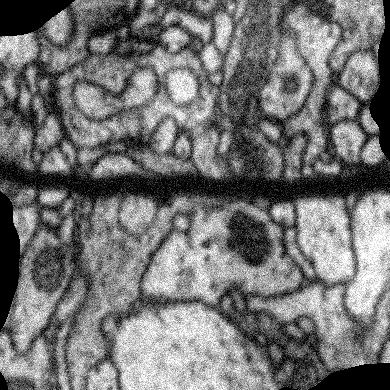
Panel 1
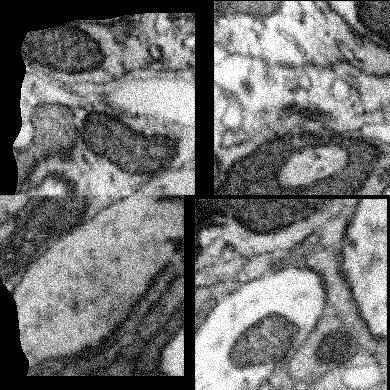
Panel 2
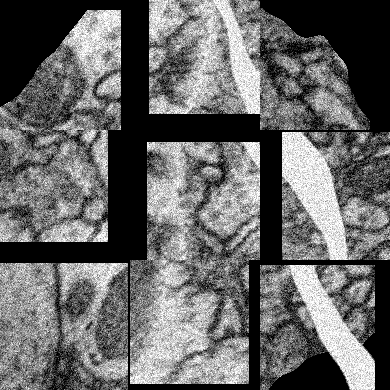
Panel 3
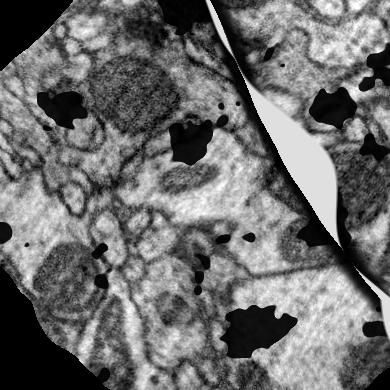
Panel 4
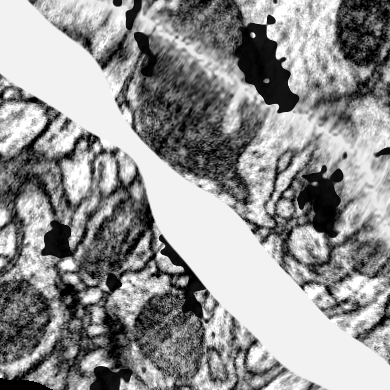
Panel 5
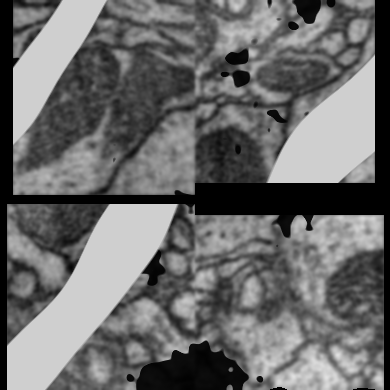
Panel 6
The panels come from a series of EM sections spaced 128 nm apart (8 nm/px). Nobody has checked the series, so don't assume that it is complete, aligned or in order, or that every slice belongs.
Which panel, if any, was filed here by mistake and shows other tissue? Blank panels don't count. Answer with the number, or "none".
2

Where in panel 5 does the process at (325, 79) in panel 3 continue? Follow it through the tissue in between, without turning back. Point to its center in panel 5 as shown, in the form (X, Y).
(81, 387)

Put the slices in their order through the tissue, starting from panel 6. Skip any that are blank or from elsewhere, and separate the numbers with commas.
6, 5, 4, 3, 1

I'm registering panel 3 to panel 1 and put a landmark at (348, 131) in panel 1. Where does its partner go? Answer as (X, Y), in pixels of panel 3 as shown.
(337, 280)

